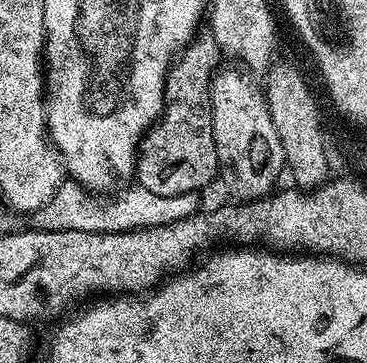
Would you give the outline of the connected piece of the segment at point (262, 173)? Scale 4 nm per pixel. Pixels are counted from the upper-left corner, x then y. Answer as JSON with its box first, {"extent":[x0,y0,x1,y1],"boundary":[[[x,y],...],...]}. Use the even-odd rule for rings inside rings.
{"extent":[211,69,285,201],"boundary":[[[226,69],[220,70],[216,74],[215,78],[211,80],[211,124],[213,125],[213,141],[217,145],[217,157],[219,158],[219,165],[222,174],[225,176],[227,174],[227,179],[231,182],[231,187],[240,196],[238,197],[243,201],[254,201],[257,199],[262,199],[264,197],[270,196],[272,194],[275,182],[279,179],[279,174],[284,174],[285,171],[285,160],[283,157],[283,146],[281,145],[281,137],[277,137],[277,129],[273,125],[273,117],[269,113],[267,108],[267,100],[264,94],[259,90],[255,89],[254,85],[246,79],[245,76],[241,75],[237,71],[226,71]]]}

